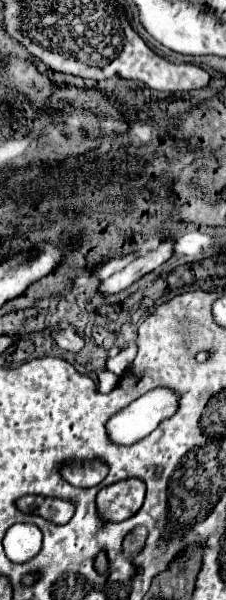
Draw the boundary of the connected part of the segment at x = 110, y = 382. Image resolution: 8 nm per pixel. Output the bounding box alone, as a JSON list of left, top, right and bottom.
[98,371,118,393]

